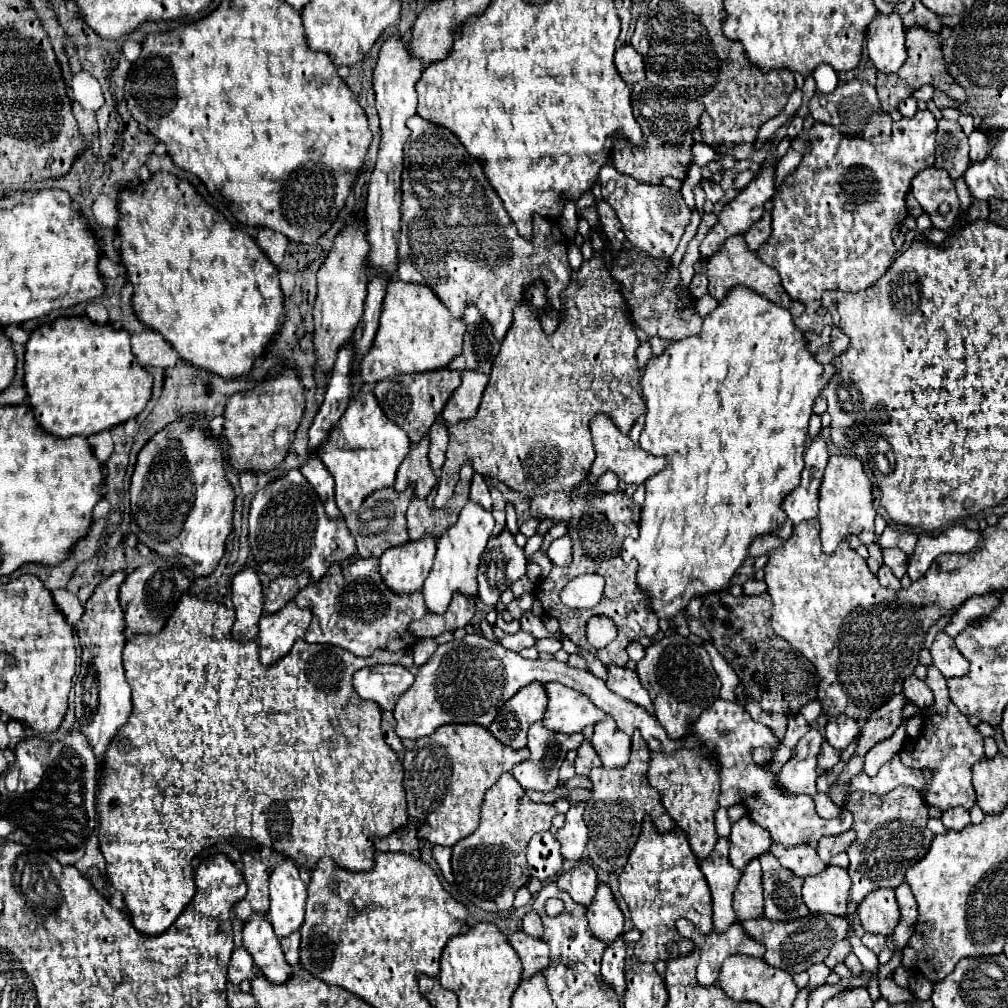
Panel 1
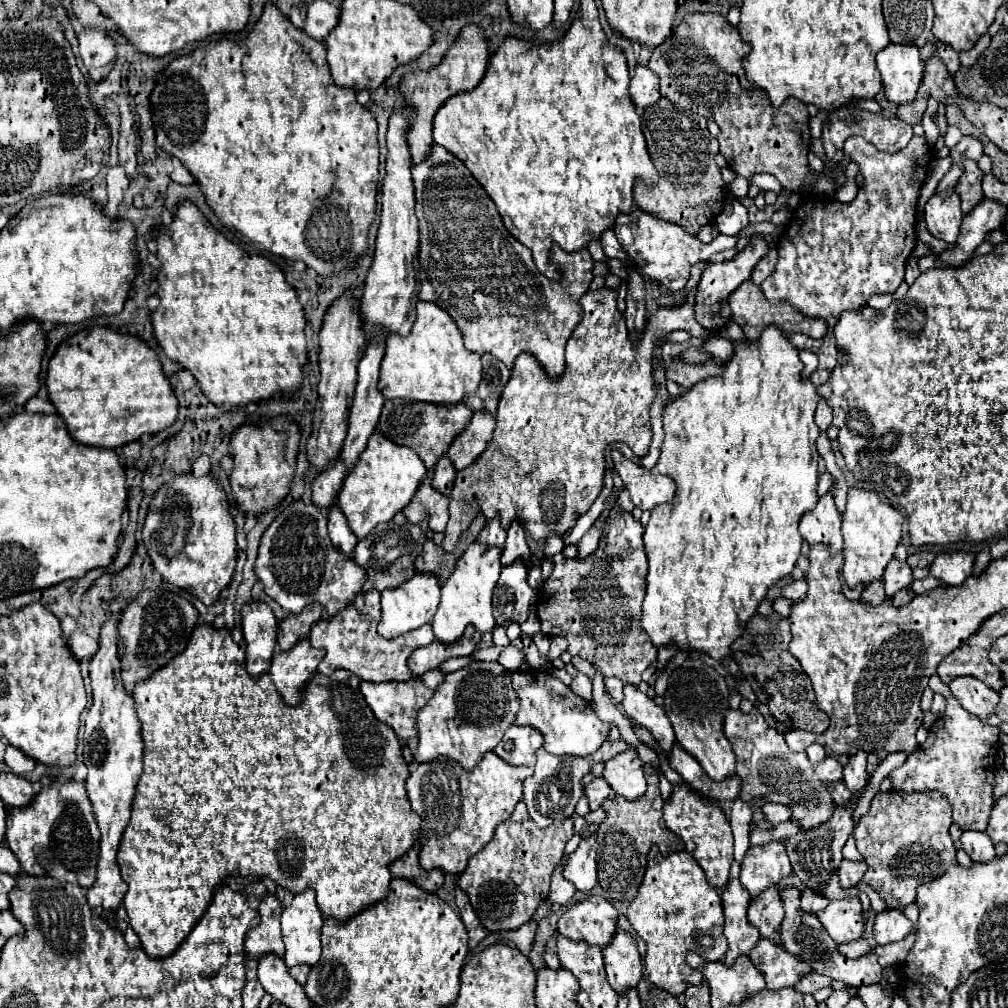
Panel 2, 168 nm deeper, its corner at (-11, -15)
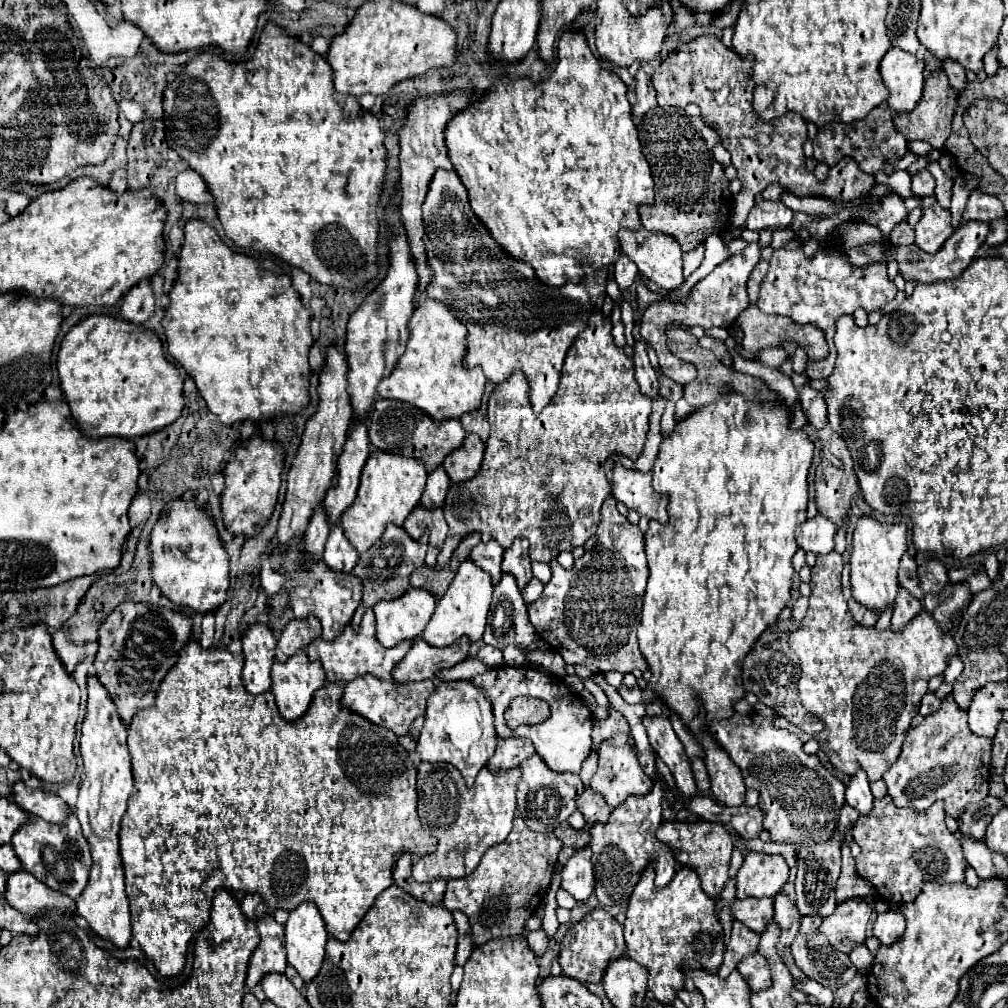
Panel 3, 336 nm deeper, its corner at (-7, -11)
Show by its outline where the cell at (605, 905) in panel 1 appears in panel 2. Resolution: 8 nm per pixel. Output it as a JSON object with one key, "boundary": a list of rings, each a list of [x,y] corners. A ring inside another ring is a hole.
{"boundary":[[[616,929],[614,939],[602,949],[604,965],[608,973],[608,983],[616,993],[622,993],[626,987],[636,987],[642,977],[642,957],[638,953],[636,941],[624,929]]]}

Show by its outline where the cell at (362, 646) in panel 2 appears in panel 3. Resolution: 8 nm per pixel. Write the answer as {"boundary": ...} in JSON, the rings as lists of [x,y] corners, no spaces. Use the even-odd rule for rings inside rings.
{"boundary":[[[368,609],[362,619],[360,633],[356,633],[352,627],[346,627],[340,633],[340,639],[334,639],[334,641],[316,639],[314,643],[310,643],[310,647],[306,647],[306,653],[308,653],[310,661],[322,663],[330,683],[348,683],[366,673],[374,675],[376,679],[392,679],[392,669],[404,659],[408,649],[410,649],[410,643],[400,643],[398,647],[386,651],[374,637],[374,613],[372,613],[372,609]]]}

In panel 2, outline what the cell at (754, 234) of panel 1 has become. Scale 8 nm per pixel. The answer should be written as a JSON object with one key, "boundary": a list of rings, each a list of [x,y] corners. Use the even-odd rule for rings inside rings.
{"boundary":[[[772,247],[772,249],[768,251],[768,255],[766,255],[764,259],[760,259],[758,265],[754,267],[754,271],[752,271],[752,281],[760,285],[760,283],[762,283],[762,281],[772,273],[772,271],[774,271],[776,261],[778,261],[778,249]]]}

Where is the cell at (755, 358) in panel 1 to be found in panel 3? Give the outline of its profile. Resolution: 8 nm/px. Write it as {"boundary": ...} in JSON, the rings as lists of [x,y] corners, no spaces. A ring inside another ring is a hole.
{"boundary":[[[728,393],[718,399],[718,403],[710,407],[702,407],[702,411],[692,413],[684,421],[676,425],[670,437],[666,437],[660,445],[660,455],[654,463],[652,475],[654,475],[654,491],[660,495],[668,495],[668,515],[670,523],[662,525],[658,521],[650,521],[650,527],[646,531],[646,555],[648,555],[648,567],[650,567],[650,577],[648,577],[648,587],[644,593],[644,607],[642,607],[642,621],[638,627],[638,644],[642,655],[649,664],[652,673],[648,687],[642,689],[628,689],[620,687],[620,695],[624,701],[636,705],[636,703],[652,703],[654,699],[660,699],[670,711],[674,711],[684,725],[688,725],[698,713],[700,713],[700,701],[706,713],[706,727],[710,727],[710,721],[714,719],[730,719],[734,715],[734,703],[738,699],[744,699],[746,689],[742,685],[742,661],[758,641],[758,637],[778,621],[780,611],[786,607],[790,601],[790,587],[792,587],[792,555],[796,553],[796,539],[794,531],[798,525],[806,521],[806,505],[808,505],[808,469],[812,463],[812,451],[814,443],[808,439],[804,431],[792,433],[788,429],[790,419],[788,419],[788,409],[784,405],[748,405],[742,395]]]}

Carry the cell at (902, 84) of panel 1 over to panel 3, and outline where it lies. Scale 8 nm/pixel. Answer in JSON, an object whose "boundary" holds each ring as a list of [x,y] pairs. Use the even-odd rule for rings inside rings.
{"boundary":[[[936,71],[926,79],[926,87],[924,87],[924,95],[922,95],[922,103],[910,113],[910,115],[896,115],[894,117],[894,127],[906,137],[906,141],[926,141],[932,145],[932,149],[944,149],[946,139],[950,137],[950,125],[952,125],[952,117],[954,111],[958,107],[958,95],[952,91],[948,77],[944,71]]]}

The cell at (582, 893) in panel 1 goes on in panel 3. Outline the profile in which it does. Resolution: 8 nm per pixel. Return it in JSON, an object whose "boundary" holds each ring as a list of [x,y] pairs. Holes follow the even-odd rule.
{"boundary":[[[604,909],[590,911],[582,921],[578,921],[560,943],[560,965],[562,975],[578,979],[582,983],[600,983],[610,961],[620,959],[626,951],[622,925]]]}

